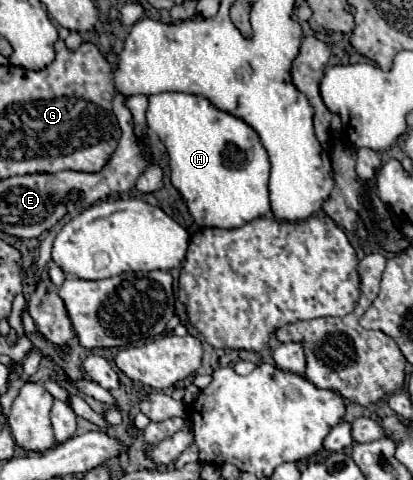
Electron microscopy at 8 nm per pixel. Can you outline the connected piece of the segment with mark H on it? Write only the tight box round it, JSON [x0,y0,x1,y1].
[148,93,270,229]

